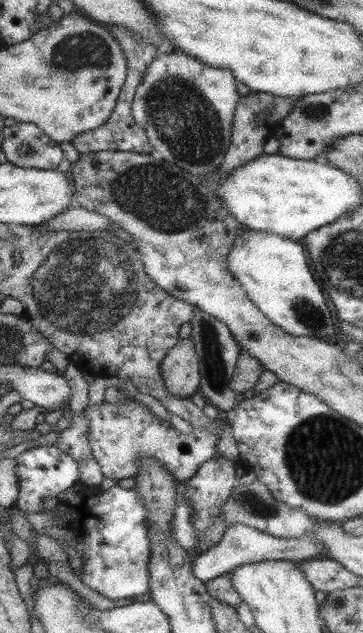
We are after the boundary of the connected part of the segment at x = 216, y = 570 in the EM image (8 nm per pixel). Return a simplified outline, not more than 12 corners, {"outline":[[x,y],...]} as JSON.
{"outline":[[244,524],[195,555],[207,582],[240,564],[320,558],[311,537],[277,538]]}

